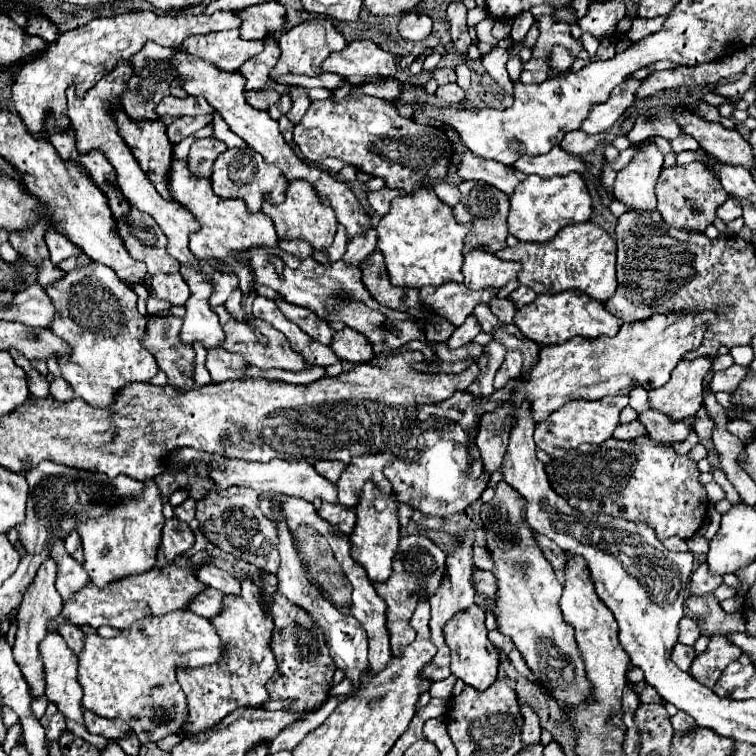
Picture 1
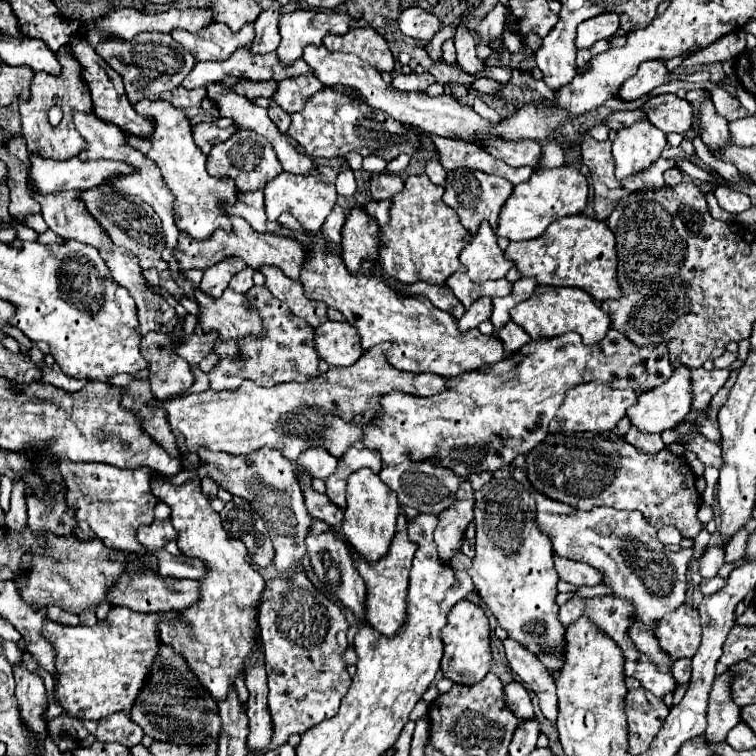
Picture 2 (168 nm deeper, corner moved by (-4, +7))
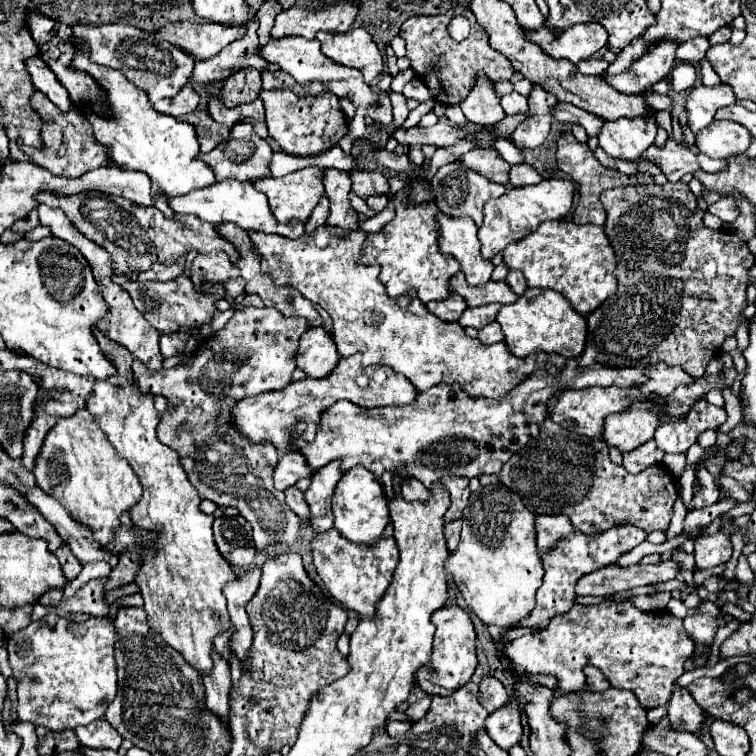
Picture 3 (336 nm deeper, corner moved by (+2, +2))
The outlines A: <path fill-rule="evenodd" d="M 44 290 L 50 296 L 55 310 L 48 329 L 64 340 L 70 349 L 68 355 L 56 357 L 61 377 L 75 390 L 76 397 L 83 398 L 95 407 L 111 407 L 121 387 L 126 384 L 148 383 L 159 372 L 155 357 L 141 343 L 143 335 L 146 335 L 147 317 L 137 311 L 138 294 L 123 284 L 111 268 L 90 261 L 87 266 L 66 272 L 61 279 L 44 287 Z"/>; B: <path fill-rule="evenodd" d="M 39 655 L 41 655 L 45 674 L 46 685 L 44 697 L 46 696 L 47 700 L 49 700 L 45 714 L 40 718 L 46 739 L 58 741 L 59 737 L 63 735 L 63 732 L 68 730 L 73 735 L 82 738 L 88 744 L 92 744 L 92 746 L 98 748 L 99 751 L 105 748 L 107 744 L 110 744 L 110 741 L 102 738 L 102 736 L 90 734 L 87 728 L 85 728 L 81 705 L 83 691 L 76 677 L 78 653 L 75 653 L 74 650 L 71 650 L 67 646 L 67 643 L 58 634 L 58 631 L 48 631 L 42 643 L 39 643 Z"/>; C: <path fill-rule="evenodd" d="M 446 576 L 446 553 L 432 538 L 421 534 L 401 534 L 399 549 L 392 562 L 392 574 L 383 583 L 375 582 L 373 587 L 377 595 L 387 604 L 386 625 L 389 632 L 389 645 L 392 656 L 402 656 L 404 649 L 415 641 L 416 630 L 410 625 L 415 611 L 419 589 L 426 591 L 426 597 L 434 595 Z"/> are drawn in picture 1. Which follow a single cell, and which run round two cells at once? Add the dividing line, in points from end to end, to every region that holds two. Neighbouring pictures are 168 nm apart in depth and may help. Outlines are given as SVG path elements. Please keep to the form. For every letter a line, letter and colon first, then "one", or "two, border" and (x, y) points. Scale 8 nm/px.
A: one
B: two, border (49, 702), (51, 701), (55, 705), (65, 720), (65, 725), (68, 729)
C: one

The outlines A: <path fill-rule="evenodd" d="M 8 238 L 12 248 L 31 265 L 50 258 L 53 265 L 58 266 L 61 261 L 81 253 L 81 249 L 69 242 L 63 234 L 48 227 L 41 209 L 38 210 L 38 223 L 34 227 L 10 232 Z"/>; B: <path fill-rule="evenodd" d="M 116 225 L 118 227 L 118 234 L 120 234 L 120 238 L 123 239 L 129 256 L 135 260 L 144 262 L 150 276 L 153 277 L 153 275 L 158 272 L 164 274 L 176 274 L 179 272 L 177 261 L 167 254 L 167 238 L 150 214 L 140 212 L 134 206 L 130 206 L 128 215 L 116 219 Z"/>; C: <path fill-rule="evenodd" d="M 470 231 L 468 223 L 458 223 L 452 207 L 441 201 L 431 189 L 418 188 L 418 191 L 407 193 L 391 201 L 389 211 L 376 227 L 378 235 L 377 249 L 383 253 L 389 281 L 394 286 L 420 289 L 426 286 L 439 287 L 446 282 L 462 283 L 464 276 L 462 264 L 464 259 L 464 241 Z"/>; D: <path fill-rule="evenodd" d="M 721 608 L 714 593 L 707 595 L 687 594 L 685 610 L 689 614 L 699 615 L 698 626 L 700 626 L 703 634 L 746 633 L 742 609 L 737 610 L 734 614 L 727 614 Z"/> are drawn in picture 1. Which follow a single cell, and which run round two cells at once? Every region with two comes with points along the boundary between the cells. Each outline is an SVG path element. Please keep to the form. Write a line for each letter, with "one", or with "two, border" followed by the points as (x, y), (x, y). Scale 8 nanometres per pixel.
A: two, border (49, 228), (43, 234), (43, 238), (50, 257)
B: one
C: one
D: one

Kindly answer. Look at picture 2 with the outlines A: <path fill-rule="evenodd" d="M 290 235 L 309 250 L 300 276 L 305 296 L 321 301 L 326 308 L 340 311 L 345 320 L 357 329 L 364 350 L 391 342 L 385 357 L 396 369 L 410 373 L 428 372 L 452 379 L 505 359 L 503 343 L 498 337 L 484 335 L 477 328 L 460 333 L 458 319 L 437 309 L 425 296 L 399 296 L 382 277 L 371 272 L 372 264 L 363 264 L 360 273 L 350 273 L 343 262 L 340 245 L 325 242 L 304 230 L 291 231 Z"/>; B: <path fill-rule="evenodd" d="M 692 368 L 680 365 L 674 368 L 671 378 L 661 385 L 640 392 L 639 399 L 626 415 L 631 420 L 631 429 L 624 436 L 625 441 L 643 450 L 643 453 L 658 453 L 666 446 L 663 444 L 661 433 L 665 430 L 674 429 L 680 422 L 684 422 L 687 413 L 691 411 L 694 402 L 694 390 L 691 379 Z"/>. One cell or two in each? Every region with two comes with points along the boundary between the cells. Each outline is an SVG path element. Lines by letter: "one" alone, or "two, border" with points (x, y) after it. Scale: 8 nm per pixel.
A: one
B: two, border (632, 426), (636, 426), (645, 432), (658, 432), (660, 434)

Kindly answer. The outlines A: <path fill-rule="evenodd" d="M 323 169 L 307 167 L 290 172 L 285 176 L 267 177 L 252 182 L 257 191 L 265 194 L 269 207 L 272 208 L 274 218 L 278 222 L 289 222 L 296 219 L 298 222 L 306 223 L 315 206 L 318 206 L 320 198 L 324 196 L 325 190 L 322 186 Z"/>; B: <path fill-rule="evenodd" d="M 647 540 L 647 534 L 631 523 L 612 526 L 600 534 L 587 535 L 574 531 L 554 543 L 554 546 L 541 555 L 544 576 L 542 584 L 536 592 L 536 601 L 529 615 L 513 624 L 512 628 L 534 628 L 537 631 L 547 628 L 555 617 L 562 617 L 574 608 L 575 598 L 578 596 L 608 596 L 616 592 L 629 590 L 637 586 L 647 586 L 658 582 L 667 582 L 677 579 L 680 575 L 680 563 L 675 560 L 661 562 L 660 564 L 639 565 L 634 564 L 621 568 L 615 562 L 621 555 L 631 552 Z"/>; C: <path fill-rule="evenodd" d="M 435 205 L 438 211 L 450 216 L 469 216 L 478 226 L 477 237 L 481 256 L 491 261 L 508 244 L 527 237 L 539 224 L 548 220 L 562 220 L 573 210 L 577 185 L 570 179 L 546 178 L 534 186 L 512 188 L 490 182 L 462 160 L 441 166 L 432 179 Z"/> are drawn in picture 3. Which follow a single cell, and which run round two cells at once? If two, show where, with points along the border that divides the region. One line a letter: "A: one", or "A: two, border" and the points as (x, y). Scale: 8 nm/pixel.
A: one
B: two, border (614, 565), (597, 569), (583, 576), (575, 585), (575, 591), (578, 594)
C: two, border (508, 187), (499, 197), (490, 198), (483, 205), (483, 218), (479, 227)

